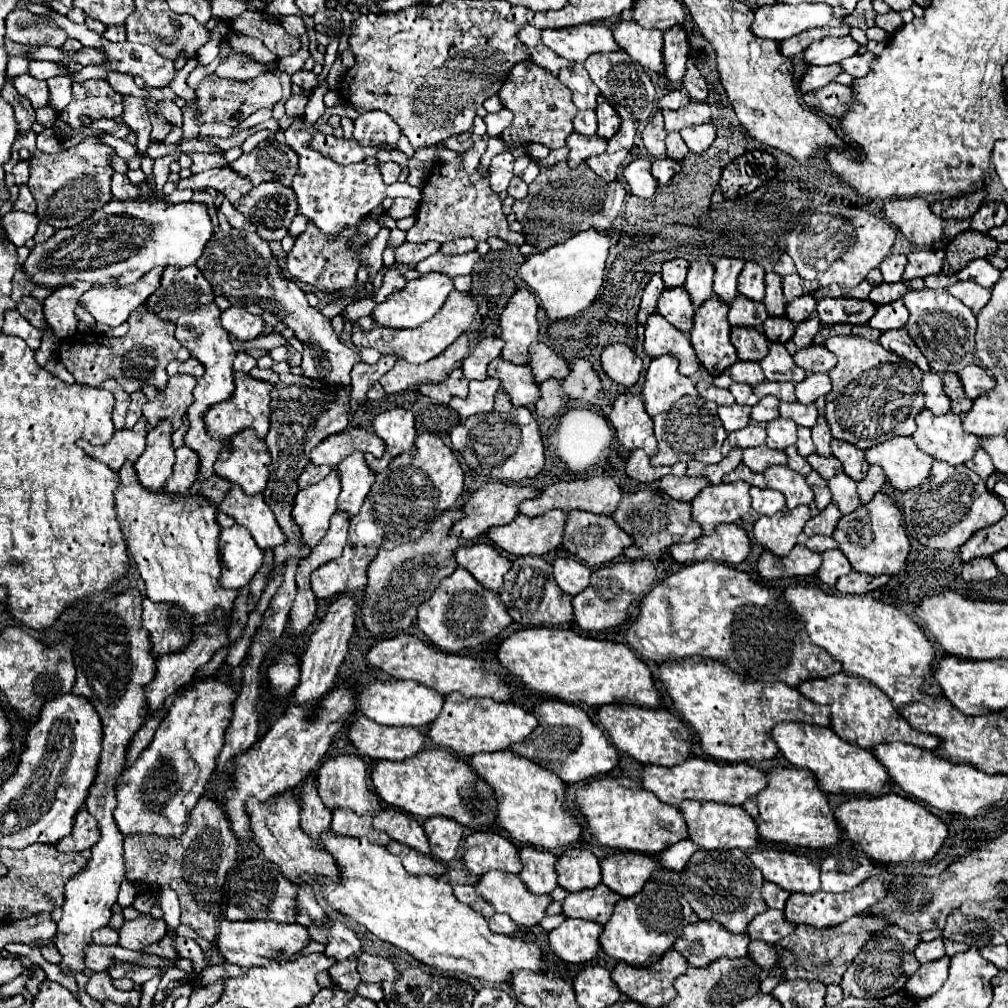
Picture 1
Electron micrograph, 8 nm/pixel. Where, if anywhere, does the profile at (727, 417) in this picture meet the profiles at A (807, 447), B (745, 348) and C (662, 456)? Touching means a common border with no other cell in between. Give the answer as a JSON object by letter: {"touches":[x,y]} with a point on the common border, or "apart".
{"A":"apart","B":"apart","C":{"touches":[720,421]}}

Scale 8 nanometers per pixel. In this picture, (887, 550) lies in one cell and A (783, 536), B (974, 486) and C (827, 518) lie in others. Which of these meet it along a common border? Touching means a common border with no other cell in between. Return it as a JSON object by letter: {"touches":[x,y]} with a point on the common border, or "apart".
{"A":"apart","B":{"touches":[904,527]},"C":{"touches":[836,525]}}

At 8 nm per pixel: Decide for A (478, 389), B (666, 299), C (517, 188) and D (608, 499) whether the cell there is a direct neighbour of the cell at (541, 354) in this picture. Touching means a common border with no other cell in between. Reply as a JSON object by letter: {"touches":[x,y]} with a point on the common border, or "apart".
{"A":"apart","B":"apart","C":"apart","D":"apart"}

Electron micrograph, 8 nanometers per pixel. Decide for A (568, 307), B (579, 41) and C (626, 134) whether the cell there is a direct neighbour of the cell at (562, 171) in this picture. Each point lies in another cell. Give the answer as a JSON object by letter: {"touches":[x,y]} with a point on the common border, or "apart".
{"A":{"touches":[570,238]},"B":"apart","C":"apart"}

